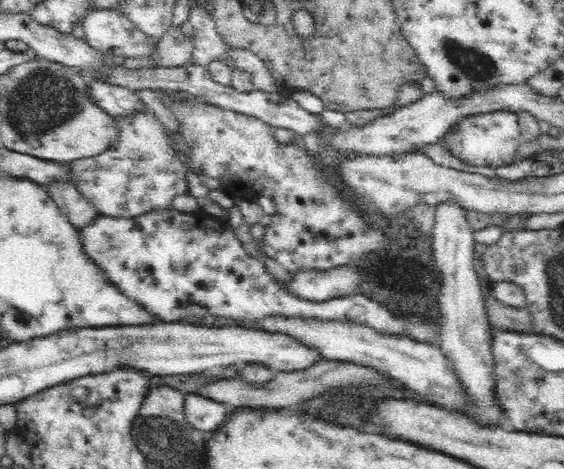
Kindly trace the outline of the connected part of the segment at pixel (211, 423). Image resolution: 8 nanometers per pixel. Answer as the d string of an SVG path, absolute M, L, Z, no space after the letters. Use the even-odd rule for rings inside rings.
M196 394L184 396L182 410L184 422L190 428L206 435L223 421L226 414L223 404Z

